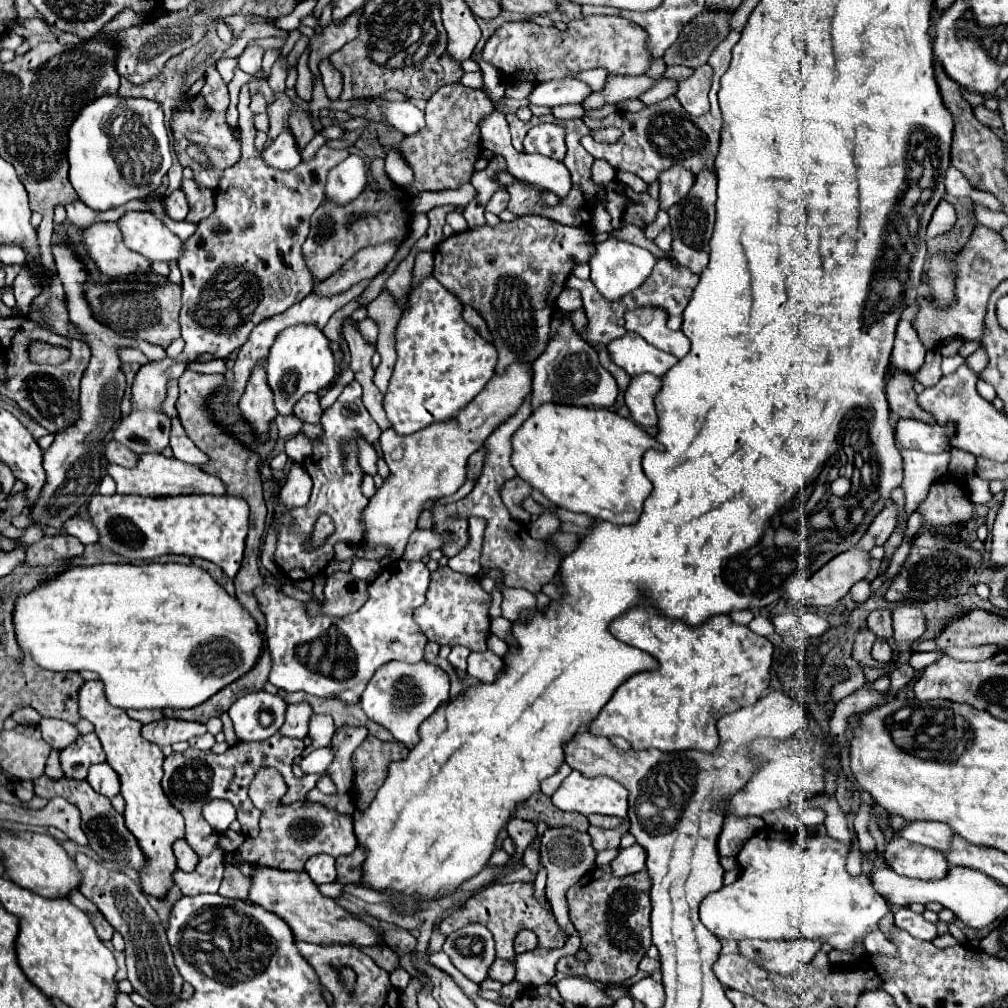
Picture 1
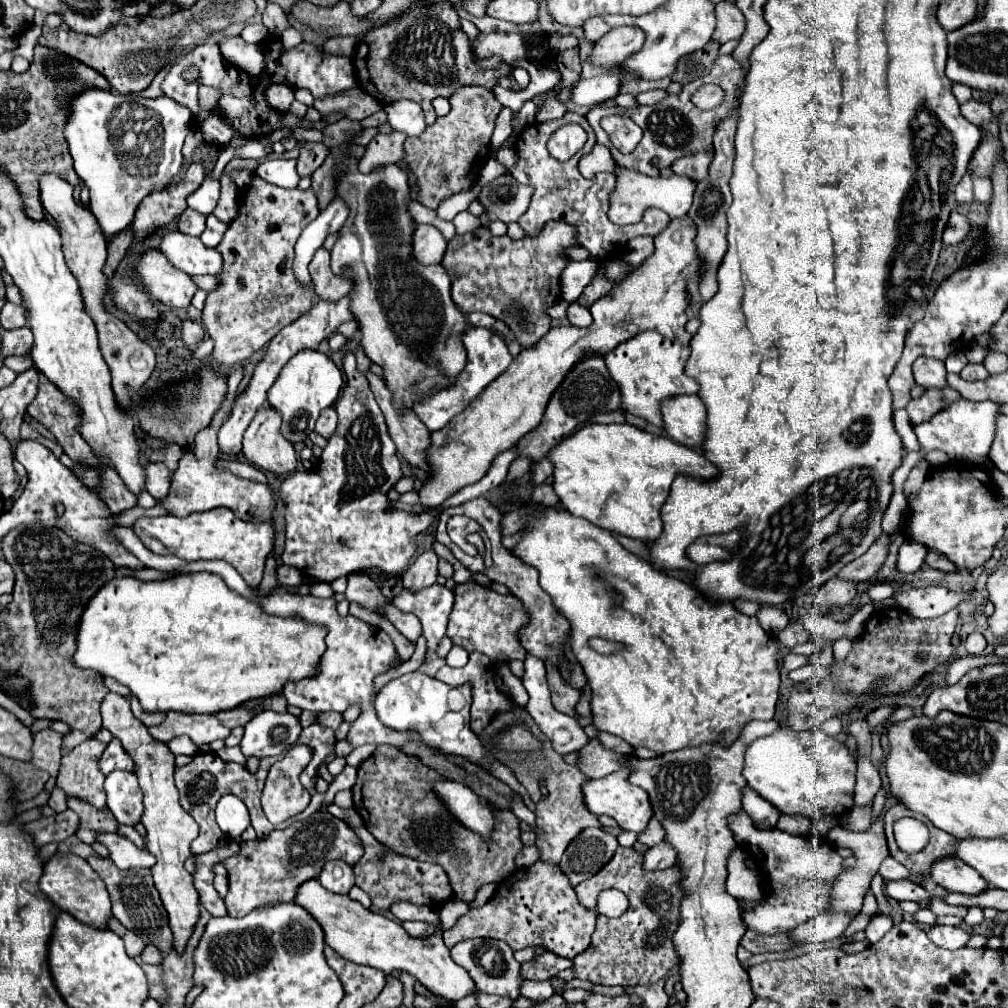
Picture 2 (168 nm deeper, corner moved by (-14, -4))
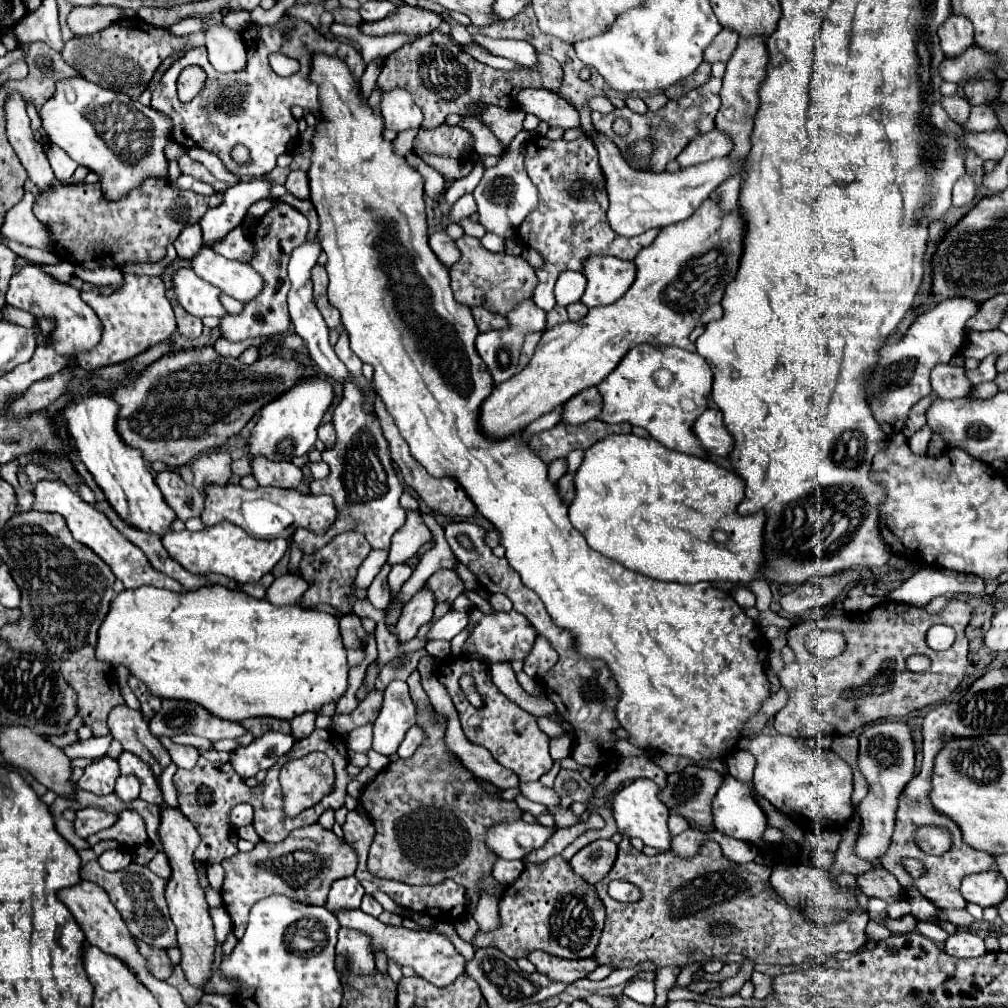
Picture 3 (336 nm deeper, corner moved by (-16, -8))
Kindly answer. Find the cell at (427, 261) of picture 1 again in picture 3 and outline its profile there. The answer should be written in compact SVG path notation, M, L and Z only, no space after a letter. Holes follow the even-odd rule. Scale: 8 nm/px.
M316 53L312 55L312 65L310 65L310 73L308 79L312 83L318 85L318 93L320 93L320 121L314 127L312 133L312 159L310 159L310 169L308 169L308 187L310 187L310 201L318 213L318 241L322 245L322 251L328 255L328 261L324 265L324 269L328 271L328 301L330 305L334 305L340 313L342 313L342 325L348 331L348 339L350 339L350 347L352 351L362 359L362 363L368 363L374 367L374 391L376 395L382 399L382 403L386 405L388 413L394 417L396 427L400 429L400 435L406 439L406 443L410 445L410 453L412 457L426 467L426 471L432 477L452 477L456 479L456 483L460 483L460 487L466 491L466 495L470 497L470 501L476 505L476 509L496 527L498 535L500 535L500 545L506 549L506 559L512 565L512 569L520 575L520 579L538 593L538 597L542 599L542 603L546 605L548 615L552 617L552 621L558 627L564 627L568 631L572 631L576 635L576 649L582 657L594 659L600 657L608 663L610 671L614 673L614 679L618 683L618 687L622 689L622 697L618 701L616 707L616 717L620 721L620 725L630 733L630 743L642 749L656 749L660 753L668 753L668 755L682 755L688 757L692 761L702 761L702 759L716 759L722 757L726 753L730 753L736 743L740 741L742 733L744 733L744 723L756 715L756 711L760 709L762 701L770 695L770 687L766 681L766 673L764 673L764 661L768 657L768 641L764 639L764 635L760 637L754 621L750 617L744 615L744 611L740 609L740 605L722 589L716 589L710 583L696 583L696 585L676 585L676 583L660 583L654 579L648 579L646 575L640 575L638 571L630 571L624 565L600 555L598 551L592 551L584 539L584 535L570 523L568 519L568 505L560 499L558 495L558 487L556 483L552 483L548 479L548 463L542 461L536 451L532 451L520 435L508 435L504 439L490 439L488 435L484 435L484 431L480 431L480 405L482 401L486 401L486 397L492 393L492 375L488 373L488 367L484 365L484 361L480 359L474 341L478 331L478 325L470 313L468 305L458 303L452 297L450 291L450 269L438 261L438 257L434 255L434 251L428 245L428 223L426 223L426 209L424 209L424 179L422 175L412 169L404 157L394 153L394 145L386 143L382 137L384 131L384 119L380 113L372 111L372 107L368 105L366 99L362 99L362 87L360 83L354 79L352 71L348 69L348 65L336 57L336 55L324 55L324 53Z

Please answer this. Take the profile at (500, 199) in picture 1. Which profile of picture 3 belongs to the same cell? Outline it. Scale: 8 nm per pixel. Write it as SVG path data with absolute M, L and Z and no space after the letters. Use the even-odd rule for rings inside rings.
M520 131L520 135L516 135L510 145L506 147L506 151L502 153L500 161L494 167L488 167L478 183L478 187L474 189L474 199L478 203L478 215L480 215L480 223L486 227L486 231L496 233L500 237L512 237L518 227L520 221L526 219L526 215L536 207L536 199L538 199L538 191L534 187L534 183L528 179L526 171L524 171L524 153L526 153L526 141L532 135L528 131Z

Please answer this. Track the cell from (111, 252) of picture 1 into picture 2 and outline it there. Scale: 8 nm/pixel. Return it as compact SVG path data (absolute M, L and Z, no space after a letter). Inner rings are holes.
M148 249L144 255L140 255L134 271L140 285L152 295L152 299L168 307L188 307L198 289L190 275L178 271L156 249Z

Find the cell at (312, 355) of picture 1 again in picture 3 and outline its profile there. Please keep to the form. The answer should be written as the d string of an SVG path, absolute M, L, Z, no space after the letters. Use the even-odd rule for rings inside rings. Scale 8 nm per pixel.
M310 377L300 381L296 389L290 389L282 397L274 399L272 403L260 409L260 417L256 427L250 431L246 441L250 457L266 457L272 461L292 461L294 457L306 455L316 441L316 429L322 421L324 411L330 407L334 399L334 391L330 381L320 377Z

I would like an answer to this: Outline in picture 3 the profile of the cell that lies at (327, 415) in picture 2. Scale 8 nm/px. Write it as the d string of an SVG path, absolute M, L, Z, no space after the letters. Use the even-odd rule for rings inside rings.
M326 423L326 425L318 427L318 439L326 445L326 449L334 447L334 443L336 443L336 431L334 431L332 423Z

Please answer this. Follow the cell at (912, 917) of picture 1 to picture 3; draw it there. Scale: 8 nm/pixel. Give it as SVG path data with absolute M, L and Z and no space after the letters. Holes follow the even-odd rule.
M960 931L952 937L948 937L948 941L944 943L944 951L948 955L954 955L954 957L982 957L986 953L986 947L984 947L984 939L970 933L970 931Z

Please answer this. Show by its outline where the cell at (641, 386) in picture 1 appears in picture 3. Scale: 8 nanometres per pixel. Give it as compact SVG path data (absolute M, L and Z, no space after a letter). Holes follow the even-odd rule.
M706 409L694 423L694 433L710 455L726 457L734 449L734 437L724 429L722 413L718 409Z

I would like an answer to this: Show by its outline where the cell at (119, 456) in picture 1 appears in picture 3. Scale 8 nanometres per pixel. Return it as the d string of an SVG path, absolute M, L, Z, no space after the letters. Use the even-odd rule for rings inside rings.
M162 471L162 473L158 473L156 475L156 485L160 487L166 503L174 509L174 513L178 515L180 521L188 521L190 517L200 517L202 515L202 511L204 511L204 497L200 495L200 491L196 491L196 487L192 487L190 483L186 485L184 479L176 471L172 471L172 473L170 471Z

